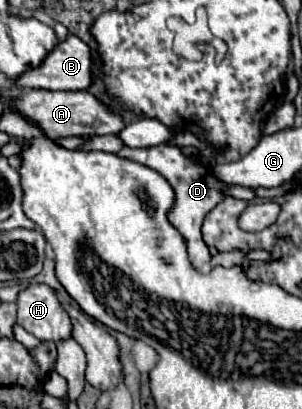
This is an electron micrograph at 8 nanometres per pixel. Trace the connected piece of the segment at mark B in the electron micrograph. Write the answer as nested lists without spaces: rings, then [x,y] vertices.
[[[68,36],[64,42],[60,42],[42,62],[42,66],[34,70],[26,70],[16,82],[18,86],[28,86],[28,88],[42,88],[42,90],[88,90],[92,86],[92,54],[90,46],[82,42],[78,36]]]

